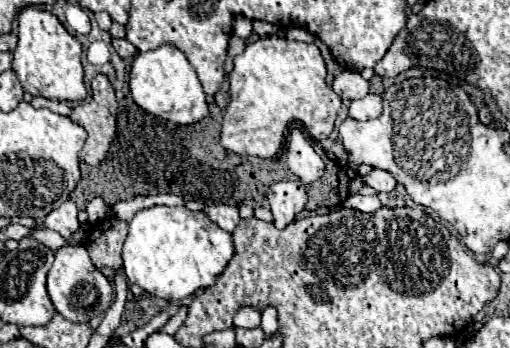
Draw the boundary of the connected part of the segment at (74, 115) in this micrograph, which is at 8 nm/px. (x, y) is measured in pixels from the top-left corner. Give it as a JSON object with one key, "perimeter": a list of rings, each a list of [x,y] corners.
{"perimeter":[[[96,75],[92,81],[92,97],[72,109],[70,119],[86,129],[88,139],[80,153],[80,161],[100,165],[116,133],[118,101],[114,87],[106,75]]]}

